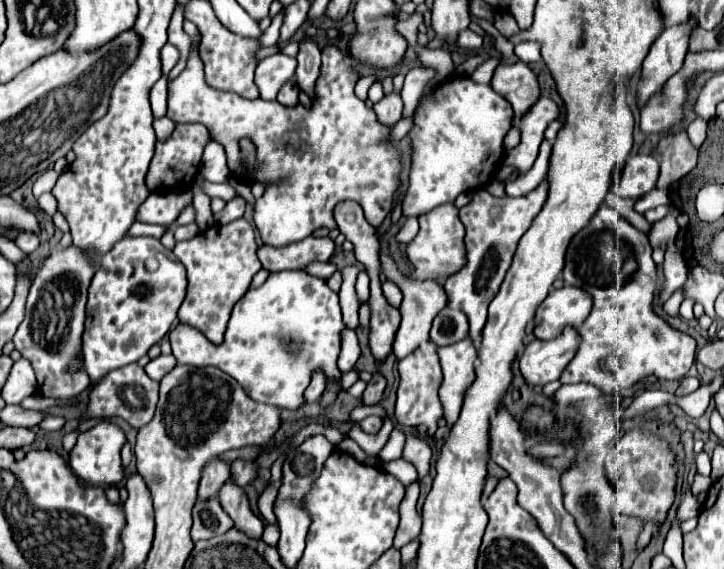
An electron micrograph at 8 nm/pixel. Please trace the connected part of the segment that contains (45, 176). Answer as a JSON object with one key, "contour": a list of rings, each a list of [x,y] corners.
{"contour":[[[51,169],[51,171],[45,171],[45,173],[41,173],[39,177],[37,177],[37,181],[33,183],[33,195],[35,197],[39,197],[39,195],[43,195],[43,193],[47,193],[47,191],[51,191],[53,187],[55,187],[55,183],[57,183],[57,173]]]}

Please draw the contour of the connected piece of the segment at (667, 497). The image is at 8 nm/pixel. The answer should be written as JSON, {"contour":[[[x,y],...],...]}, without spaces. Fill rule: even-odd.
{"contour":[[[633,429],[621,437],[619,443],[611,447],[605,459],[605,469],[611,485],[617,491],[617,509],[623,515],[635,515],[645,521],[653,519],[659,525],[663,523],[669,507],[673,505],[675,497],[675,455],[671,453],[671,447],[649,435],[641,429]]]}

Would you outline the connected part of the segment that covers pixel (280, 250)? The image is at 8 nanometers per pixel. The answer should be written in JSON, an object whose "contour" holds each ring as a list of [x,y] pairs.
{"contour":[[[307,237],[303,241],[297,241],[297,245],[285,245],[285,247],[269,247],[263,245],[257,255],[269,273],[285,271],[285,269],[305,269],[313,261],[329,261],[333,255],[333,239],[331,237]]]}

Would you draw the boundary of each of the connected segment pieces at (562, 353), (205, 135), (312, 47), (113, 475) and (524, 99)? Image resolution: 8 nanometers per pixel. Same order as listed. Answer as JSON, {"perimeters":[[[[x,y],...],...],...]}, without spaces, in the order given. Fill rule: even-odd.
{"perimeters":[[[[565,329],[565,333],[553,341],[531,341],[519,359],[519,369],[527,385],[543,387],[551,381],[557,381],[567,363],[573,359],[577,343],[579,339],[575,329]]],[[[183,123],[177,125],[173,135],[165,143],[155,145],[155,157],[151,161],[149,173],[147,173],[147,185],[151,191],[163,189],[163,187],[191,187],[195,181],[195,175],[201,165],[201,155],[205,145],[211,141],[211,135],[205,125],[201,123]]],[[[305,37],[299,43],[299,55],[297,55],[297,85],[311,97],[315,81],[319,79],[319,67],[321,67],[321,51],[319,43],[311,37]]],[[[97,423],[85,433],[79,433],[77,437],[77,447],[69,453],[69,465],[77,477],[81,477],[85,483],[91,485],[115,485],[119,483],[125,473],[121,465],[121,447],[125,443],[125,433],[113,425],[113,423]]],[[[523,61],[515,65],[499,65],[491,87],[513,105],[515,115],[523,115],[539,99],[537,77]]]]}

